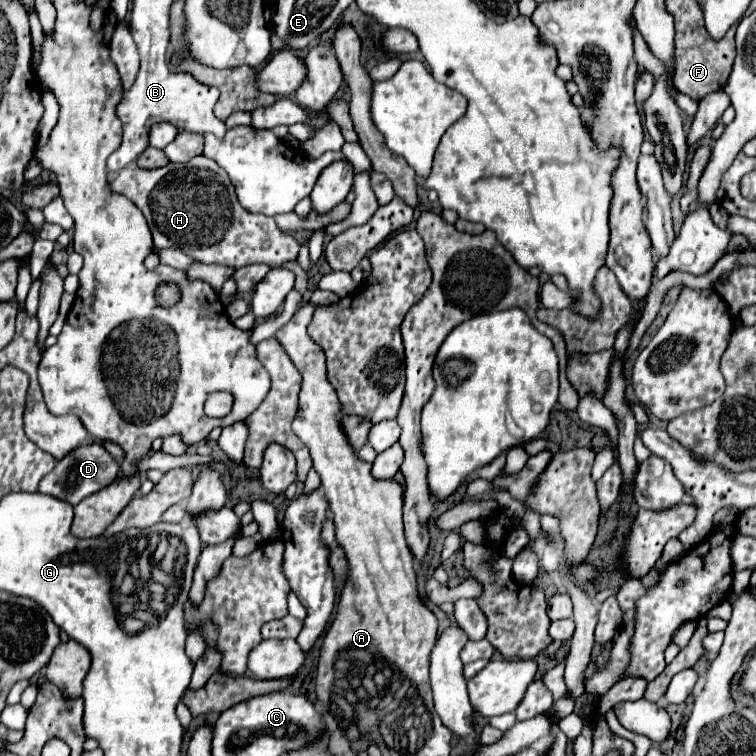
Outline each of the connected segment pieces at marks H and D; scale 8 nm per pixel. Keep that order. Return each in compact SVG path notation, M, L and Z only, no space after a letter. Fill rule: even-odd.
M196 156L186 164L168 164L154 170L128 166L122 172L118 172L110 186L114 192L126 196L128 200L132 200L132 204L136 204L136 208L140 208L140 212L148 220L156 248L180 248L184 250L184 254L196 258L198 262L224 264L230 268L242 268L254 262L264 262L276 268L298 256L300 244L296 242L296 238L292 234L284 234L276 226L274 218L244 210L236 200L236 192L228 174L206 156Z
M98 442L82 444L76 450L72 450L66 458L56 462L56 468L40 480L38 492L56 496L60 500L68 500L72 506L76 506L86 496L90 496L90 494L102 490L104 486L108 486L118 474L120 474L120 464L104 450L102 444L98 444Z

